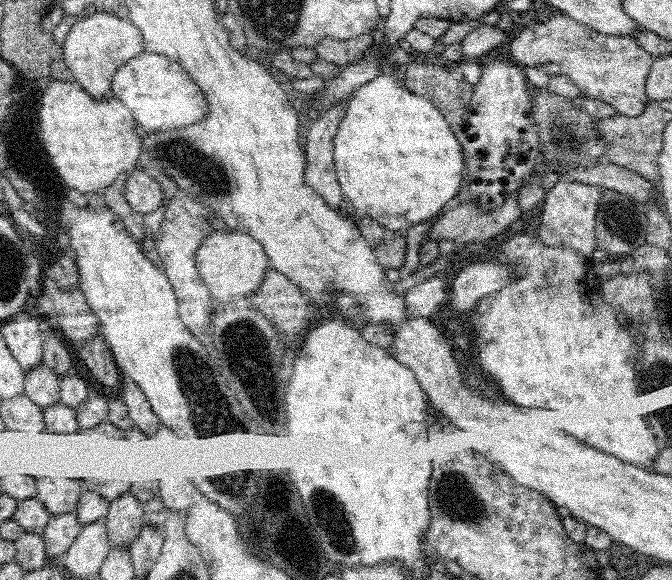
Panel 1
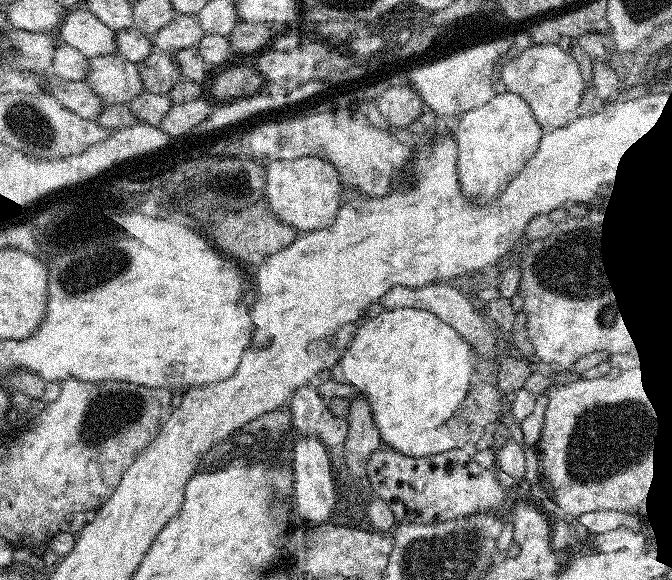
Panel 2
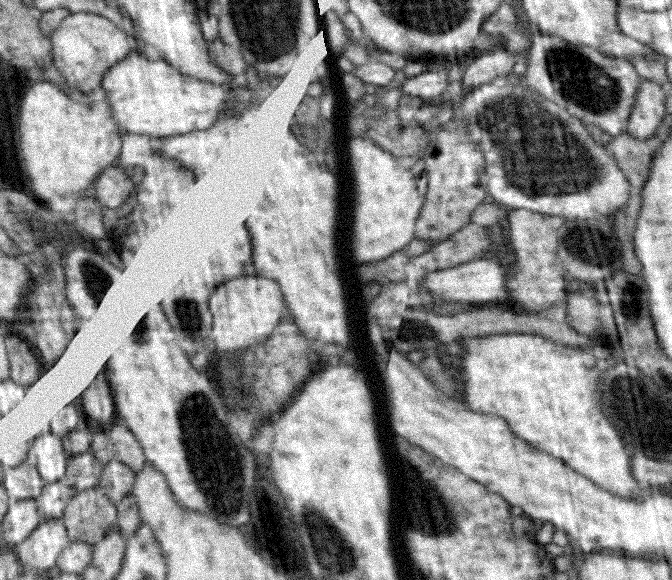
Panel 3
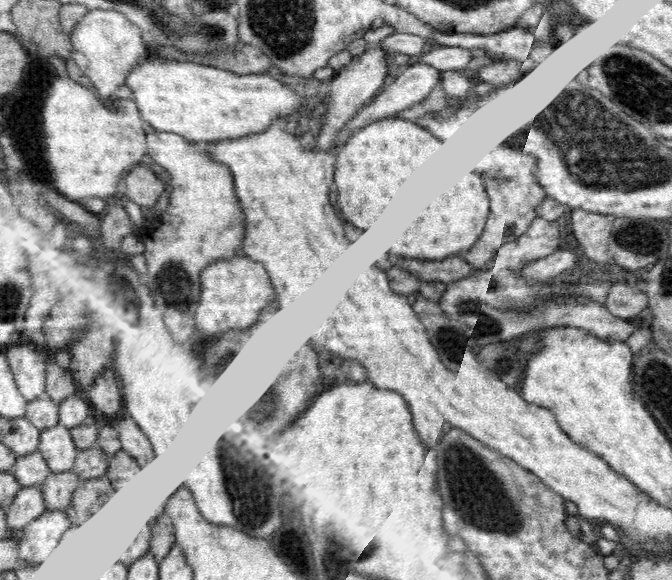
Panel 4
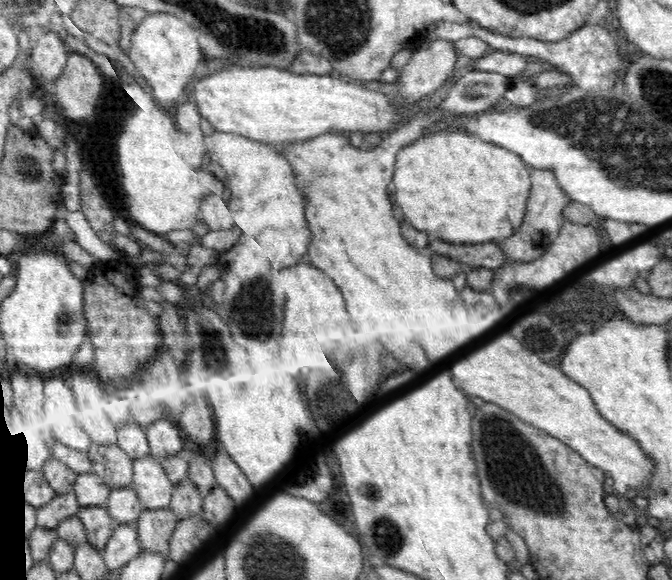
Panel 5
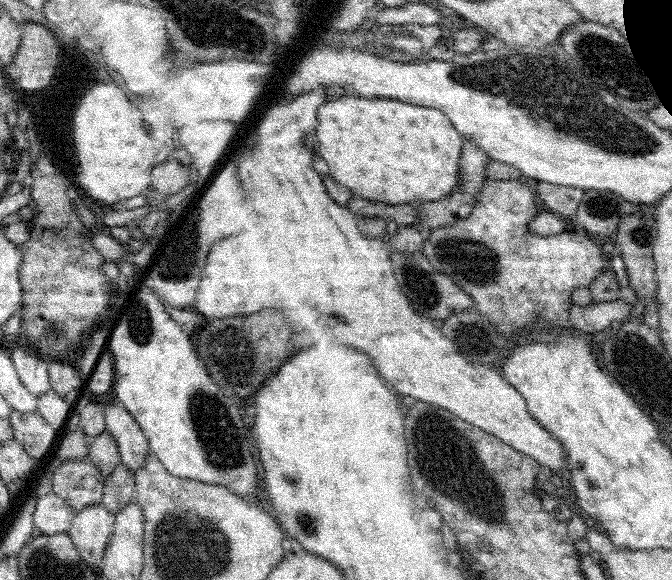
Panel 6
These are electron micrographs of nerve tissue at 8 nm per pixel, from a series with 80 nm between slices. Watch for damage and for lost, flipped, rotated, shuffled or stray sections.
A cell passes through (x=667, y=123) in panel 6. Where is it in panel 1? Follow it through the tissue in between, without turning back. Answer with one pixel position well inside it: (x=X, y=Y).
(x=668, y=72)

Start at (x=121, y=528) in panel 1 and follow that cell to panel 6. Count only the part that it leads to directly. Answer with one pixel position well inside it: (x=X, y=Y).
(x=77, y=481)

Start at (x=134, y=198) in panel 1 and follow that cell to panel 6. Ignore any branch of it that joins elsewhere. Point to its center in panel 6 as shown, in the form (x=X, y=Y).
(x=170, y=177)

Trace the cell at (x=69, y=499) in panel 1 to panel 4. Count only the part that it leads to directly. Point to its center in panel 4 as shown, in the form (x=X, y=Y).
(x=31, y=471)

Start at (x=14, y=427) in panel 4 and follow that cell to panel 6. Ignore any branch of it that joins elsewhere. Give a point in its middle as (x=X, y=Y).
(x=34, y=435)

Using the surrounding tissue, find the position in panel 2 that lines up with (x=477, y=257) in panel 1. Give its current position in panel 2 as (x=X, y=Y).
(x=333, y=455)

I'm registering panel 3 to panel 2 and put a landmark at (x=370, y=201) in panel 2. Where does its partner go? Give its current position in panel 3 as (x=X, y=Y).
(x=246, y=242)

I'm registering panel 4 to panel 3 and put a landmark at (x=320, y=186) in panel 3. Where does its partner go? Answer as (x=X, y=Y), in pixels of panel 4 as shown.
(x=301, y=168)

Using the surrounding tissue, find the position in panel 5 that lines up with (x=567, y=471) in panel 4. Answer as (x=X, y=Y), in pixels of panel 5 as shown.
(x=602, y=445)

